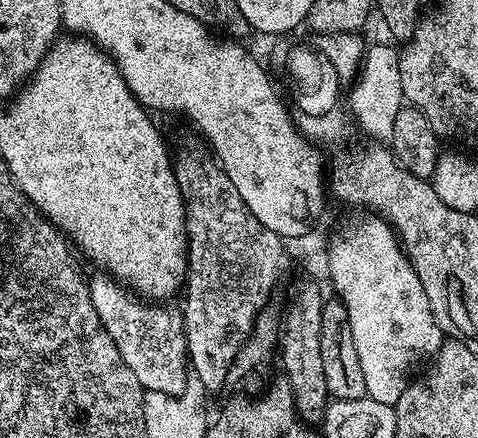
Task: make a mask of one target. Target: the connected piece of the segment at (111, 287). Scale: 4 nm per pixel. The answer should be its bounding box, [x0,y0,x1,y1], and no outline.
[88,272,191,396]

